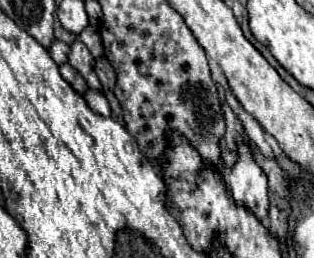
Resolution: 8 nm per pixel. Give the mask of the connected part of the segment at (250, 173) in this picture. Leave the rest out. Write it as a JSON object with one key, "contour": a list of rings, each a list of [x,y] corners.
{"contour":[[[246,145],[238,147],[240,159],[224,173],[230,193],[238,205],[244,205],[258,221],[268,217],[268,185],[262,169],[252,161]]]}

